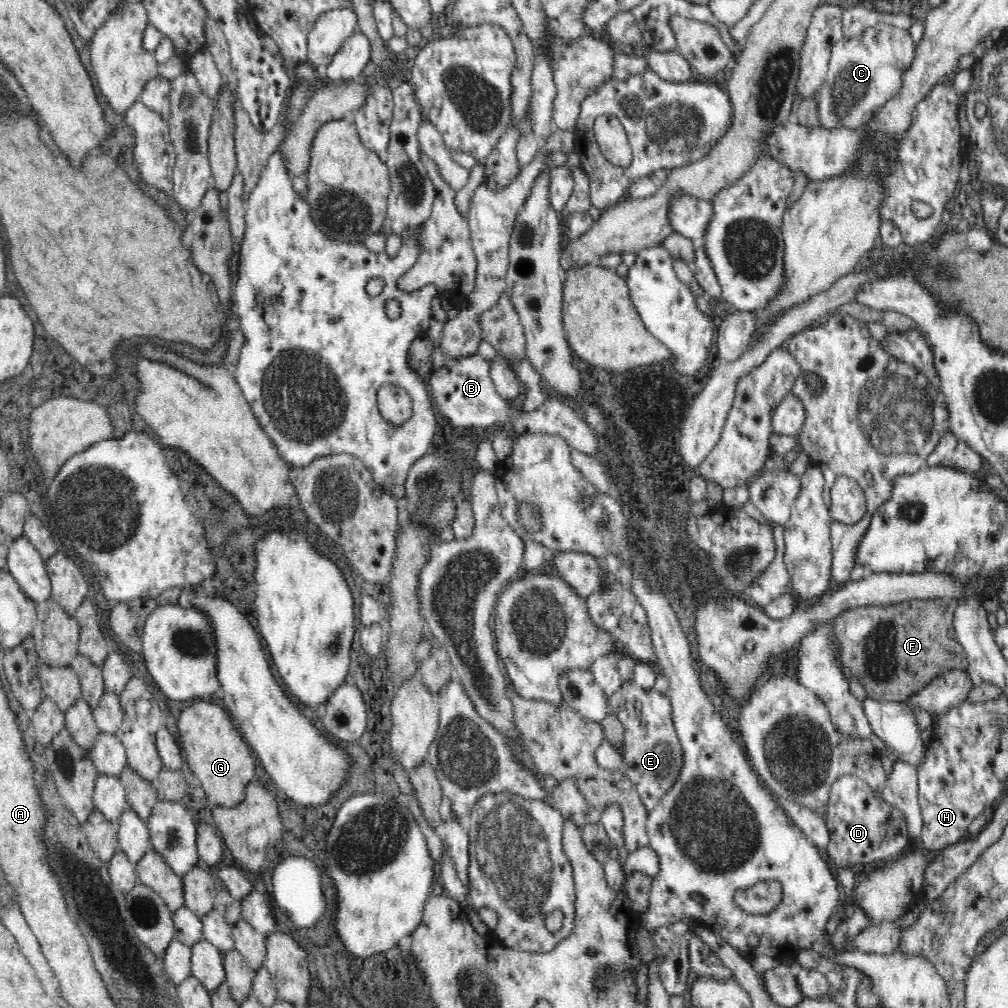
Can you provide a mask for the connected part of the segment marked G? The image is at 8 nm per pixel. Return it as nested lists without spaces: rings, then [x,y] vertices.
[[[196,702],[178,716],[176,723],[178,724],[178,735],[180,735],[178,738],[180,748],[182,746],[182,752],[186,753],[186,760],[190,770],[193,771],[193,775],[202,783],[208,802],[230,808],[242,801],[244,789],[254,780],[255,757],[252,756],[252,751],[247,743],[242,740],[243,736],[238,733],[230,714],[220,706],[214,706],[208,702]]]

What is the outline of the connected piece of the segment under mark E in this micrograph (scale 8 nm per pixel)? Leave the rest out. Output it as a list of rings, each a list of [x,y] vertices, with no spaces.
[[[623,679],[619,690],[609,699],[609,705],[612,707],[612,715],[618,717],[625,731],[623,771],[633,782],[646,810],[650,812],[673,787],[685,762],[685,754],[674,725],[673,706],[668,694],[654,688],[646,690],[634,681]]]

